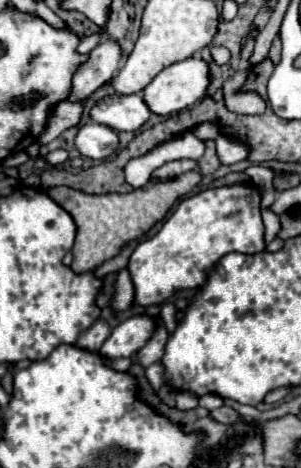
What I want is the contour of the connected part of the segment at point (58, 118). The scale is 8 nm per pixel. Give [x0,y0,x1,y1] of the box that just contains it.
[38,99,85,145]

